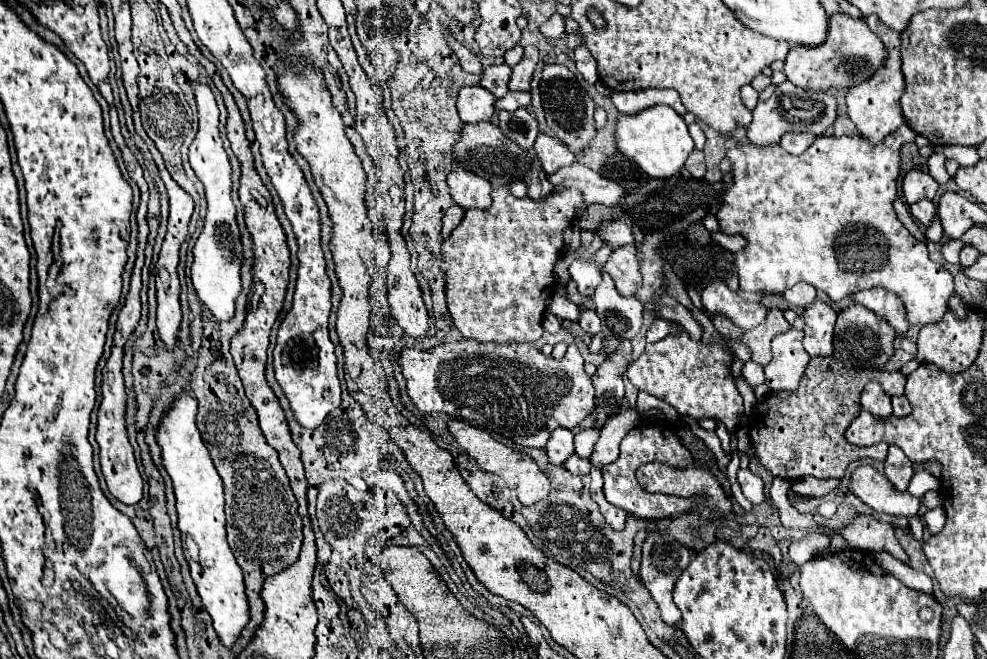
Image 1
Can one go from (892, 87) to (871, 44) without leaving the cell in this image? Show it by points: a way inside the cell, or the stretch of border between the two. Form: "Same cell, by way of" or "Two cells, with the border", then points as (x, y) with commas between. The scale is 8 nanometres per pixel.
Two cells, with the border (860, 84), (863, 81), (870, 80), (878, 68), (882, 68), (886, 62), (886, 49), (881, 38), (869, 29), (863, 18)

